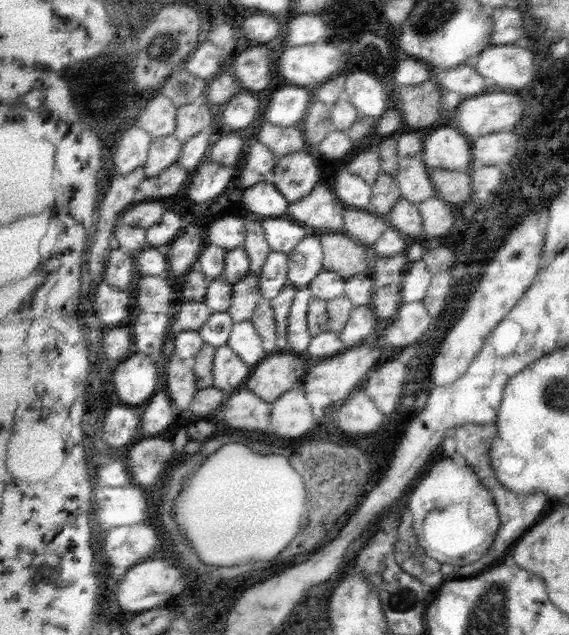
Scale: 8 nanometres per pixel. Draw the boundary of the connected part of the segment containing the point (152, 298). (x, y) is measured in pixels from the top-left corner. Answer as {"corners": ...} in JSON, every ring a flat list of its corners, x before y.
{"corners":[[166,275,142,276,138,282,137,294,133,297,135,313,172,313,176,293,171,289]]}

